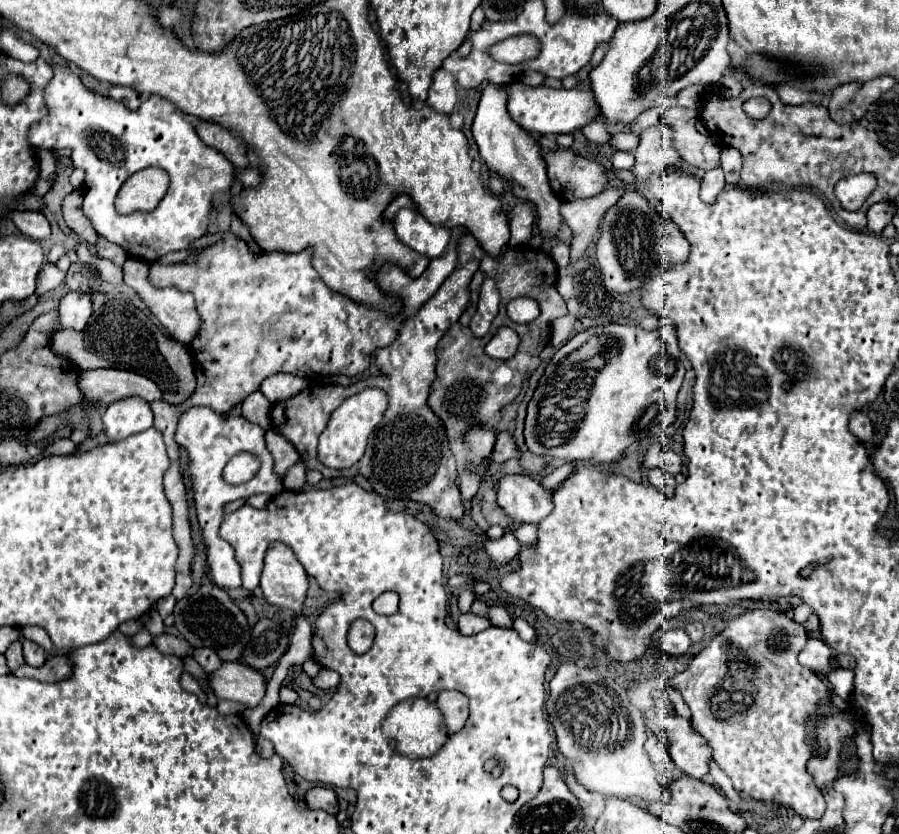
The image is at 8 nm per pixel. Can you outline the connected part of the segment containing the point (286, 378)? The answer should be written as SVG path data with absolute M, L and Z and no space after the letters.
M276 373L276 375L266 377L260 383L260 393L266 395L272 403L278 403L278 401L284 401L288 397L294 397L304 387L308 387L308 381L304 377L296 377L296 375L288 375L288 373Z

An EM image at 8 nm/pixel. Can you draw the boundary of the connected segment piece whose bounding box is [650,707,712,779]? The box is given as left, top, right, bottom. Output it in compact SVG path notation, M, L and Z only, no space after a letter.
M656 707L650 717L666 733L668 753L672 761L686 773L696 779L702 779L710 769L712 751L704 737L696 733L690 721L672 709Z

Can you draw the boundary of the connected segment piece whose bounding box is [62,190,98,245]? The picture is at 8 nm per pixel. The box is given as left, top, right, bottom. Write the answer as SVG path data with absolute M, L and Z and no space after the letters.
M74 190L70 195L64 197L62 201L62 211L64 211L64 221L66 225L86 243L96 245L98 243L98 233L92 229L92 225L88 223L88 219L84 217L82 209L83 192L81 190Z

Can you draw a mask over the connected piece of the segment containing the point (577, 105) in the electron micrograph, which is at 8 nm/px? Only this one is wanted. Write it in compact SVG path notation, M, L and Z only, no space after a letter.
M512 83L508 85L508 113L522 129L530 133L560 135L582 129L588 121L598 117L598 107L590 89L550 89L544 85L530 87L524 83Z

